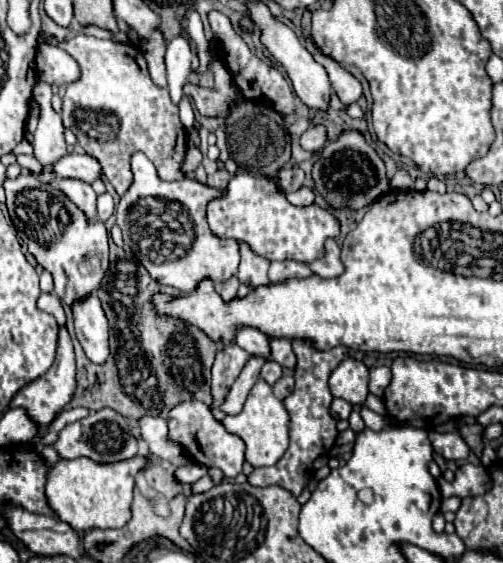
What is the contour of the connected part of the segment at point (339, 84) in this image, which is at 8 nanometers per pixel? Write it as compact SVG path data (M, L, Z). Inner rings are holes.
M316 52L314 54L314 60L320 62L328 76L330 76L330 82L332 82L332 88L336 90L338 98L344 102L344 104L352 104L352 102L358 102L358 98L362 96L362 84L348 72L344 70L338 62L334 62L332 58L324 56L322 52Z

